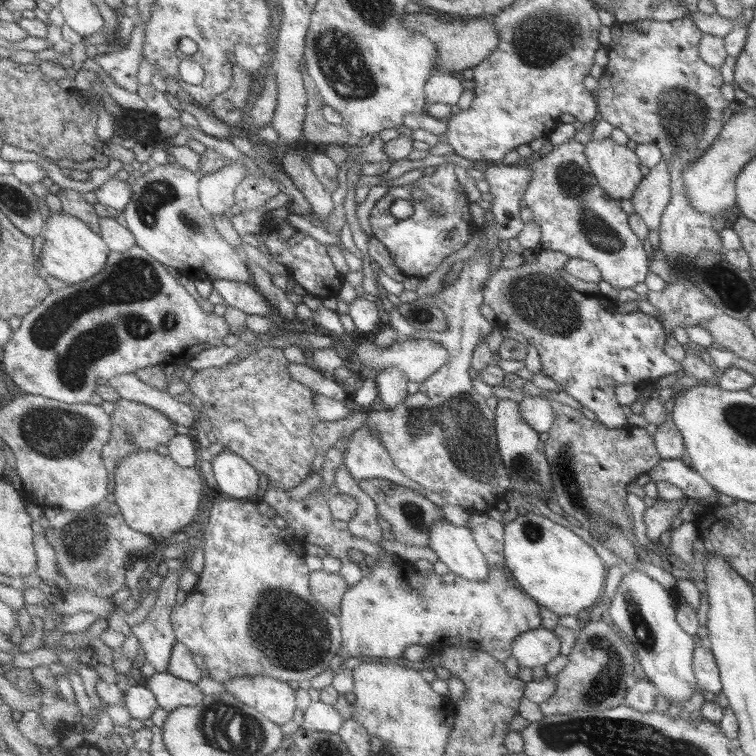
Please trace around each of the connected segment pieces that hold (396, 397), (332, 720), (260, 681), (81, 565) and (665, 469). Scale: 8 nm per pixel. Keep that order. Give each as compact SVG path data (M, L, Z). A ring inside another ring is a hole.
M395 366L380 372L377 383L380 398L390 410L396 410L410 396L408 393L408 386L410 386L409 376L399 368L395 368Z
M322 700L314 701L305 712L303 727L313 731L339 734L347 721L347 718L344 718L334 705Z
M238 677L224 684L226 690L256 708L280 726L298 712L297 687L274 677Z
M112 492L100 506L74 512L62 508L44 508L50 527L45 533L48 542L56 548L58 565L62 573L68 576L72 589L89 588L104 598L114 598L117 590L127 587L126 574L136 561L154 559L158 553L158 539L137 532L129 526L120 512L117 496ZM98 573L107 575L105 582L98 580Z
M680 459L662 460L648 472L651 481L667 482L682 490L684 496L690 499L708 501L708 507L718 505L718 492L704 480L692 467Z

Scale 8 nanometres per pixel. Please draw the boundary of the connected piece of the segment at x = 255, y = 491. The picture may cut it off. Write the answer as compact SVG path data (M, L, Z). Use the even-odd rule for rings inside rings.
M222 452L214 457L212 464L220 492L242 500L262 495L261 472L249 459L236 453Z

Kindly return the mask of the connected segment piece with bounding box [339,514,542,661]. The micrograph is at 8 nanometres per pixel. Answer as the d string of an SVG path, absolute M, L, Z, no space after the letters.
M492 514L491 519L472 528L472 532L489 566L488 577L482 583L465 582L458 574L452 572L444 576L434 573L426 577L409 562L403 563L398 556L387 552L384 557L378 558L376 566L372 568L372 574L351 587L344 597L343 613L339 616L344 631L341 649L343 658L403 658L410 646L423 645L433 646L437 652L448 647L468 648L505 661L513 656L512 646L518 637L528 630L542 628L539 604L524 591L518 591L505 576L505 525L497 515Z

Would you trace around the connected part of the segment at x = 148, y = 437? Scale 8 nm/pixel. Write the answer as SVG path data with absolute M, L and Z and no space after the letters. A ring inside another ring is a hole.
M126 398L119 400L115 404L115 410L112 413L114 421L113 435L103 452L106 466L112 476L114 476L117 468L125 458L132 456L135 452L148 452L149 450L156 450L160 446L168 446L170 441L178 436L178 432L174 428L175 422L163 412L145 404L132 402Z

